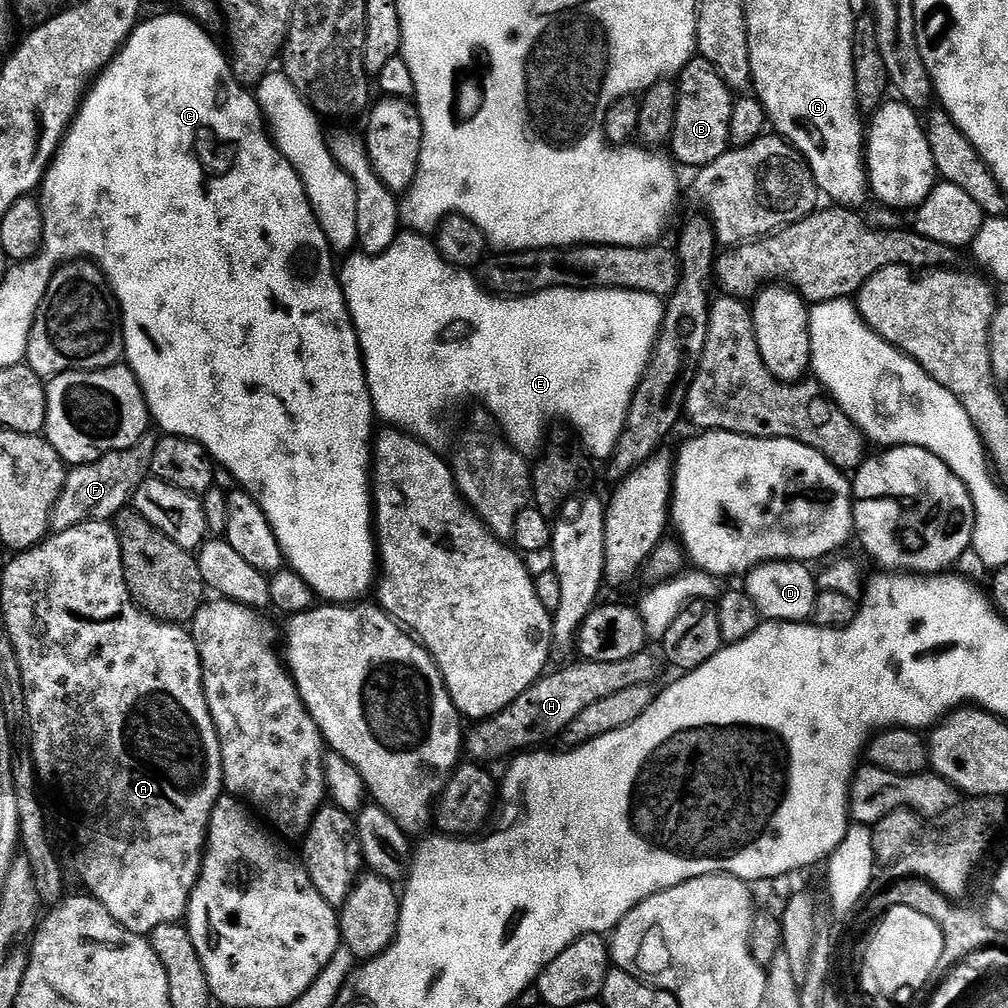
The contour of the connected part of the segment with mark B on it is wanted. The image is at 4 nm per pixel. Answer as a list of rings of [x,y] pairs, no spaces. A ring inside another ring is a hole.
[[[703,58],[695,59],[679,77],[679,100],[677,102],[677,122],[674,137],[676,152],[674,156],[681,165],[699,170],[707,164],[713,164],[718,158],[722,158],[724,152],[729,151],[732,144],[732,105],[734,103],[733,89],[716,72],[716,69]]]

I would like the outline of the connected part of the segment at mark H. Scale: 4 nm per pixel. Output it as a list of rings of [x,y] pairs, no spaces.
[[[645,650],[622,662],[584,660],[554,673],[553,676],[545,675],[520,695],[509,708],[504,708],[497,716],[490,716],[472,726],[472,729],[467,729],[466,748],[467,751],[472,751],[471,759],[476,762],[500,760],[503,756],[511,757],[517,750],[543,745],[540,743],[547,736],[563,737],[571,723],[584,710],[593,706],[594,702],[609,698],[621,690],[630,690],[630,686],[655,685],[660,676],[661,657],[657,656],[652,650]]]

